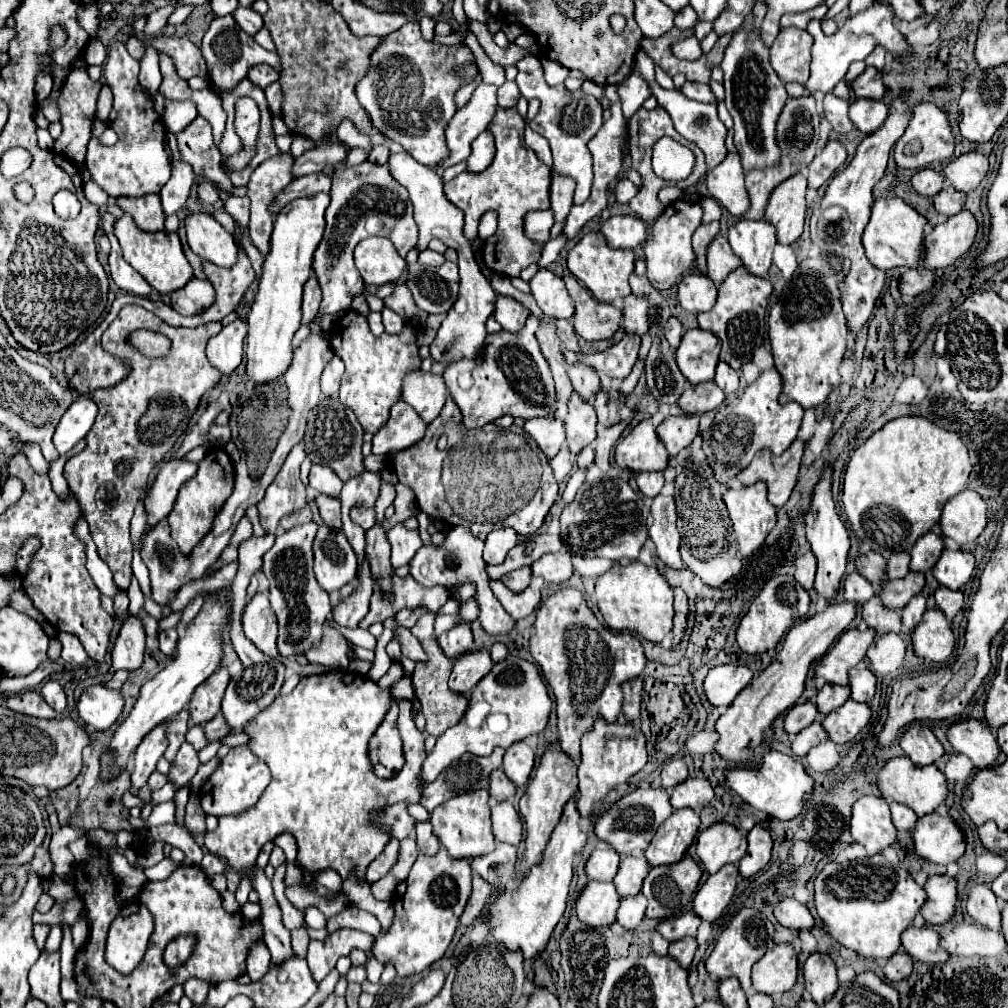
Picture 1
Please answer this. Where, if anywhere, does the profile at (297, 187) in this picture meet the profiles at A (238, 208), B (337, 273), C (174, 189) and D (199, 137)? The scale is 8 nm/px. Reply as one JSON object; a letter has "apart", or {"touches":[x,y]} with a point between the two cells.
{"A":"apart","B":{"touches":[331,184]},"C":"apart","D":"apart"}

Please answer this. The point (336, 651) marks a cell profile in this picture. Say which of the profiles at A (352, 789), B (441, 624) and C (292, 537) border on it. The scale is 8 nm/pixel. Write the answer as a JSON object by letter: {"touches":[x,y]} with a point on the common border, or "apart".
{"A":{"touches":[338,669]},"B":"apart","C":{"touches":[316,641]}}

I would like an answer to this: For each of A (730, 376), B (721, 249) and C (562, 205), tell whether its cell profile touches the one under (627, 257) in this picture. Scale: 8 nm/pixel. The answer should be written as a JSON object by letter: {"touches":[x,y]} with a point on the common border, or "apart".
{"A":"apart","B":"apart","C":"apart"}

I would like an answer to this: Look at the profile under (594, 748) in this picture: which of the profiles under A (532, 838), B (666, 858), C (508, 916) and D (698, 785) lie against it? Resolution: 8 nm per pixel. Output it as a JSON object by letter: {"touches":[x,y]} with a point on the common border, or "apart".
{"A":{"touches":[577,777]},"B":"apart","C":{"touches":[577,807]},"D":"apart"}

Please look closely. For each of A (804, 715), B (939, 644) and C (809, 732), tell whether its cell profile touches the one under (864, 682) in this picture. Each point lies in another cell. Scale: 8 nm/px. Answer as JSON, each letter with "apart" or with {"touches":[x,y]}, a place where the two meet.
{"A":"apart","B":"apart","C":"apart"}

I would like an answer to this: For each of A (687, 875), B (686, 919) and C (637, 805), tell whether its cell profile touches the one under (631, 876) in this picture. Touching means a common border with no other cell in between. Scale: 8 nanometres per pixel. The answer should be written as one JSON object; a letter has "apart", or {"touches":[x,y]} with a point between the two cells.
{"A":{"touches":[644,879]},"B":"apart","C":{"touches":[631,854]}}

